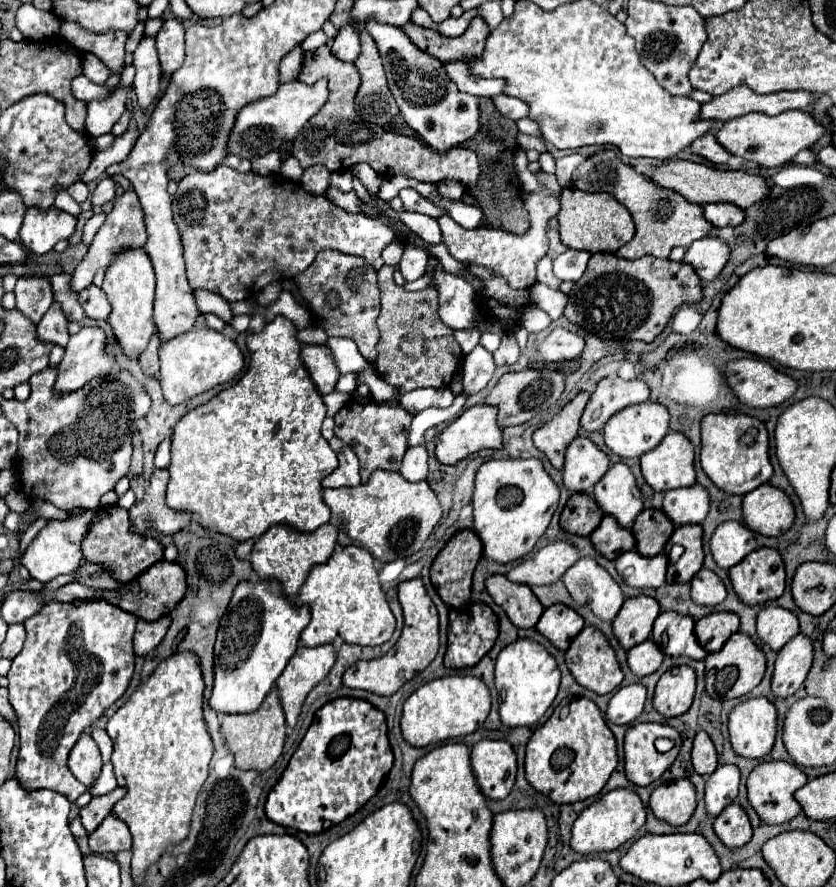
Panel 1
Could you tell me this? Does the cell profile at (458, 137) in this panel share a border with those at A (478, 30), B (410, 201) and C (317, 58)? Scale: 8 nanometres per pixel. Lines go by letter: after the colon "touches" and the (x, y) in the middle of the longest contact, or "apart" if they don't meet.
A: touches (419, 47)
B: apart
C: touches (436, 149)

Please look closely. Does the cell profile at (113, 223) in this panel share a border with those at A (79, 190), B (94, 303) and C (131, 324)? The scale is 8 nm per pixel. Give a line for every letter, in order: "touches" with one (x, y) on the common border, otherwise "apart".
A: apart
B: touches (85, 287)
C: touches (122, 251)

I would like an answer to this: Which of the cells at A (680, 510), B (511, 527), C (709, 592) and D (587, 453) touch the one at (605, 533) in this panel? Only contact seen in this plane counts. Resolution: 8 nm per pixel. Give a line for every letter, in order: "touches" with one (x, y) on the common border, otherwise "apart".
A: apart
B: apart
C: apart
D: apart

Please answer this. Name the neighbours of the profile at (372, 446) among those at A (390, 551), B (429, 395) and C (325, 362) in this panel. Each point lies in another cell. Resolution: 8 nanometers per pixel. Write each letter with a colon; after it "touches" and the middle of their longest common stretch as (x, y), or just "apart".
A: touches (379, 469)
B: touches (403, 407)
C: apart

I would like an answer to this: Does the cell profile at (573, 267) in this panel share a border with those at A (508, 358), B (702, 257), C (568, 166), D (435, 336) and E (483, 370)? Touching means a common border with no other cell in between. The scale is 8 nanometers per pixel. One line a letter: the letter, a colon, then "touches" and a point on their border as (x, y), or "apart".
A: apart
B: apart
C: apart
D: apart
E: apart

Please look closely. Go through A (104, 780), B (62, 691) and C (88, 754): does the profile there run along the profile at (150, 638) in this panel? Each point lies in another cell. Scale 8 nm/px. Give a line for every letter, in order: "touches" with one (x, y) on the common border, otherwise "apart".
A: apart
B: touches (132, 638)
C: apart

